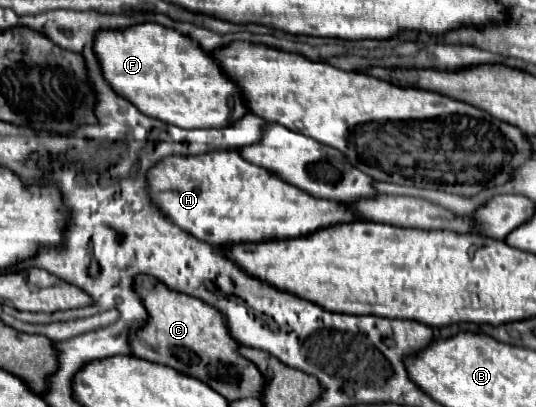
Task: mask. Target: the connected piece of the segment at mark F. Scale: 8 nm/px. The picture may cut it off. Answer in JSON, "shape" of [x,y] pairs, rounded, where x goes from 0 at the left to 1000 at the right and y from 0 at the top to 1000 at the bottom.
{"shape":[[[295,57],[190,71],[175,86],[175,135],[201,209],[284,292],[340,317],[381,317],[422,312],[463,278],[448,219],[410,174],[396,135],[325,71]]]}

